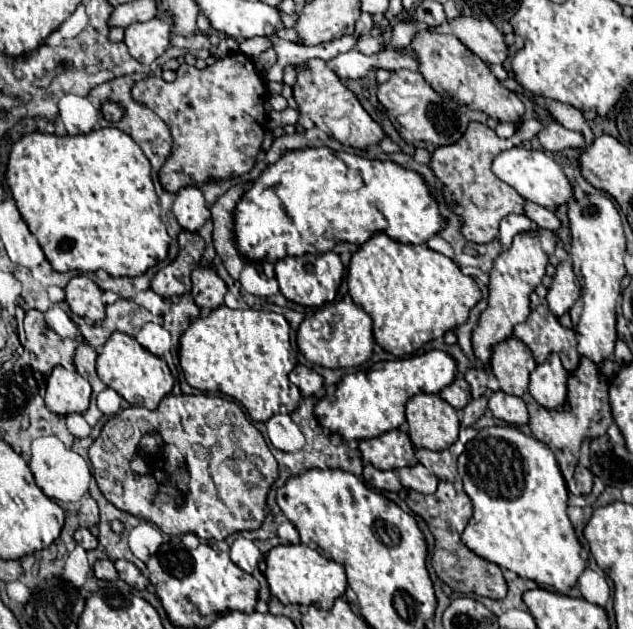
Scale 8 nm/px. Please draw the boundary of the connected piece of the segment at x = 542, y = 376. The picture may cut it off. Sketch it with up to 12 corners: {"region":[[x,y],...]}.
{"region":[[551,354],[531,372],[543,408],[565,404],[567,370]]}

